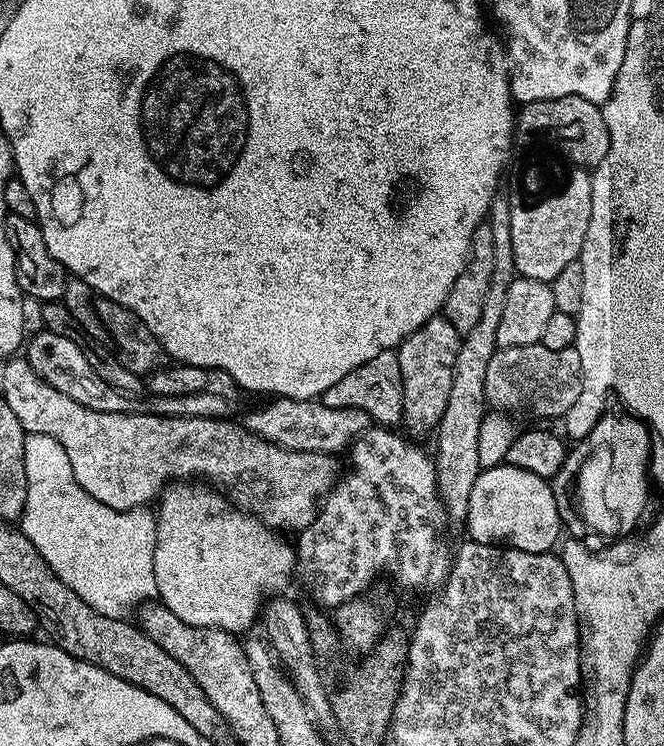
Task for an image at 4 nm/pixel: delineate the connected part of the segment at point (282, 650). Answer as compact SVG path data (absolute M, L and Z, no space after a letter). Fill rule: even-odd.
M284 598L273 599L271 601L273 604L270 605L271 603L269 603L262 612L262 624L264 620L264 628L268 631L268 636L266 635L267 643L270 645L273 653L282 661L296 693L304 700L304 705L307 706L309 713L317 721L331 721L332 707L330 706L330 698L328 697L327 688L324 687L316 655L312 653L310 634L304 621L305 613L303 611L300 612L299 606L294 601L280 599Z

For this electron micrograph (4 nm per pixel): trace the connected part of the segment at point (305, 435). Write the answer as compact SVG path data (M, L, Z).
M282 396L269 401L265 408L258 408L248 417L243 417L244 427L266 442L295 452L340 454L343 448L344 451L351 449L352 443L374 424L366 410L326 406L320 398L296 400L292 396Z

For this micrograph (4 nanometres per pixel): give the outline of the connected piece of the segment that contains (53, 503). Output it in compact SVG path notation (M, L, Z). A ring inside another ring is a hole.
M29 432L25 435L24 461L26 462L26 486L28 489L26 490L24 512L18 518L20 531L30 540L34 546L34 550L38 550L38 554L50 566L50 570L54 570L54 574L58 574L58 578L62 578L62 582L66 582L66 586L70 586L70 590L74 590L74 594L78 594L78 598L82 598L82 602L86 602L86 606L90 606L98 614L106 614L106 618L122 620L131 617L131 612L133 615L139 605L151 601L157 595L156 583L154 582L154 546L156 545L155 515L147 507L133 508L130 512L119 512L110 506L102 506L102 502L90 498L90 494L86 494L86 490L82 490L82 486L78 486L78 482L74 478L74 470L70 470L70 458L66 458L66 450L62 450L62 446L57 440L50 438L50 434Z

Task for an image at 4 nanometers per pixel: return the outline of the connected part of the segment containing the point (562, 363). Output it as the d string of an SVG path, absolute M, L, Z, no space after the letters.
M510 346L497 348L494 358L486 365L486 392L484 399L489 409L509 417L533 416L533 421L548 422L562 418L578 402L582 362L575 347L550 350L547 346Z

